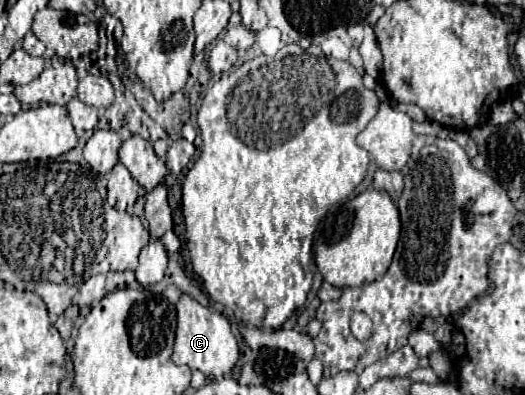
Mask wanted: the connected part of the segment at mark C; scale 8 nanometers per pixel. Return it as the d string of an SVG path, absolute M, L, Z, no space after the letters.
M187 293L179 297L175 307L177 307L177 339L175 339L173 361L177 365L189 365L191 369L205 373L205 377L209 379L221 379L229 375L239 361L239 345L231 331L229 319L201 305L197 299L193 299Z

